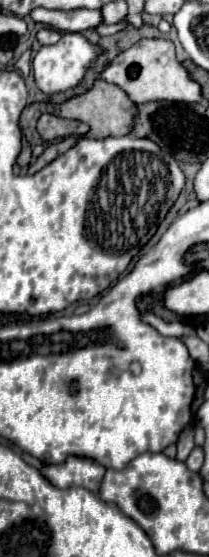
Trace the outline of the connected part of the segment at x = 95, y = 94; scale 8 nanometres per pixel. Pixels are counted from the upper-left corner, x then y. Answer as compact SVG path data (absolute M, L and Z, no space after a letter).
M98 80L96 86L82 94L76 96L72 100L68 100L62 106L56 106L56 112L62 118L72 118L72 120L80 120L84 124L90 126L90 138L106 138L106 136L126 136L134 130L134 120L138 114L138 106L126 96L126 92L114 84L108 84L104 80Z

